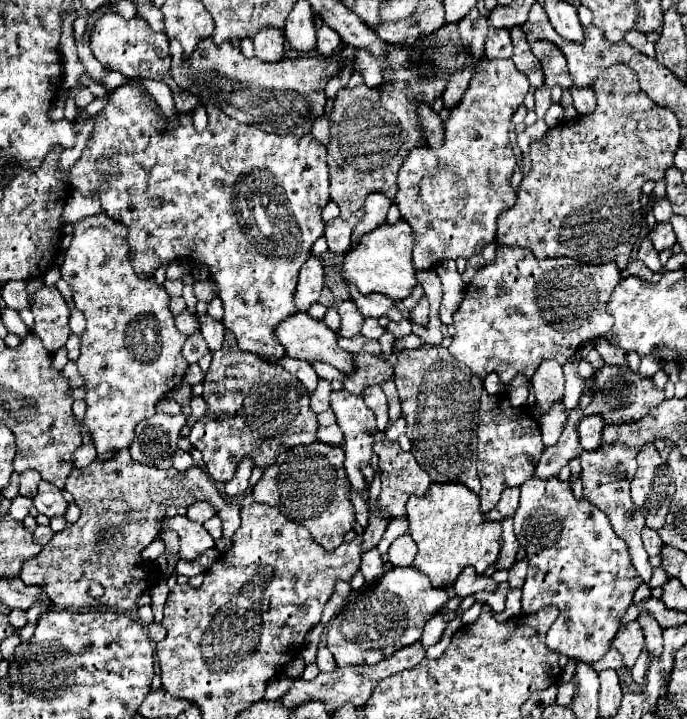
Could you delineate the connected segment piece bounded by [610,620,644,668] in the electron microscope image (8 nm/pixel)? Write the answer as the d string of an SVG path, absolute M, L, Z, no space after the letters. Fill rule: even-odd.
M634 620L634 622L626 624L624 628L620 628L618 634L614 636L614 640L610 642L610 646L614 650L618 650L622 654L622 662L628 668L632 668L634 662L636 662L636 658L642 652L642 646L644 646L644 634L642 634L640 624Z

